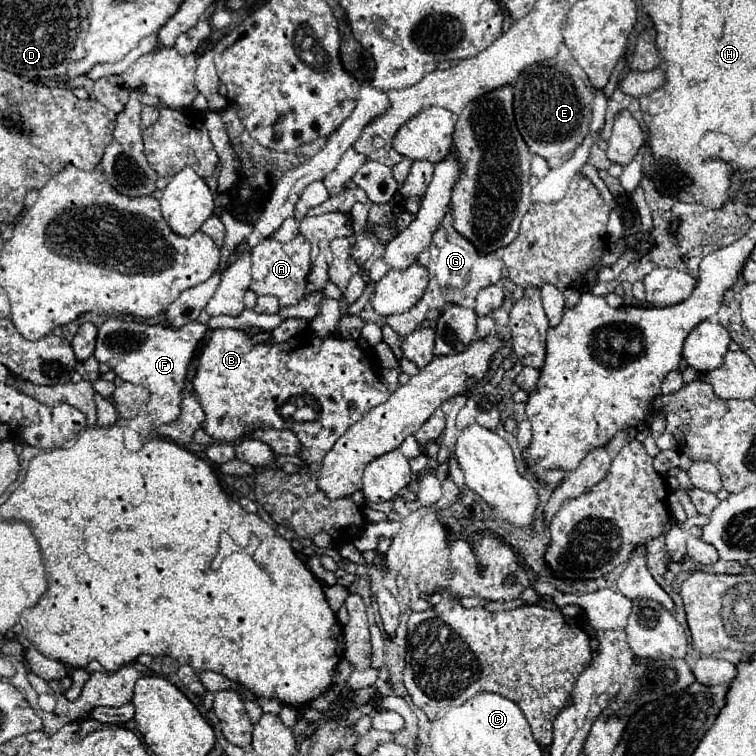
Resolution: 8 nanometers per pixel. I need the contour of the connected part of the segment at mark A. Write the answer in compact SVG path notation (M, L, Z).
M297 235L289 243L279 243L273 237L263 239L257 247L253 247L251 259L253 259L251 289L257 295L277 295L281 307L295 305L305 297L307 275L311 265L309 265L309 241L303 235Z

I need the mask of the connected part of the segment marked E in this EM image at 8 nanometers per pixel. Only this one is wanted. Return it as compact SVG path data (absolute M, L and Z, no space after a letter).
M565 45L559 47L557 57L529 65L517 79L517 85L513 85L513 93L517 129L529 151L545 157L545 161L559 163L567 159L589 135L593 87Z

